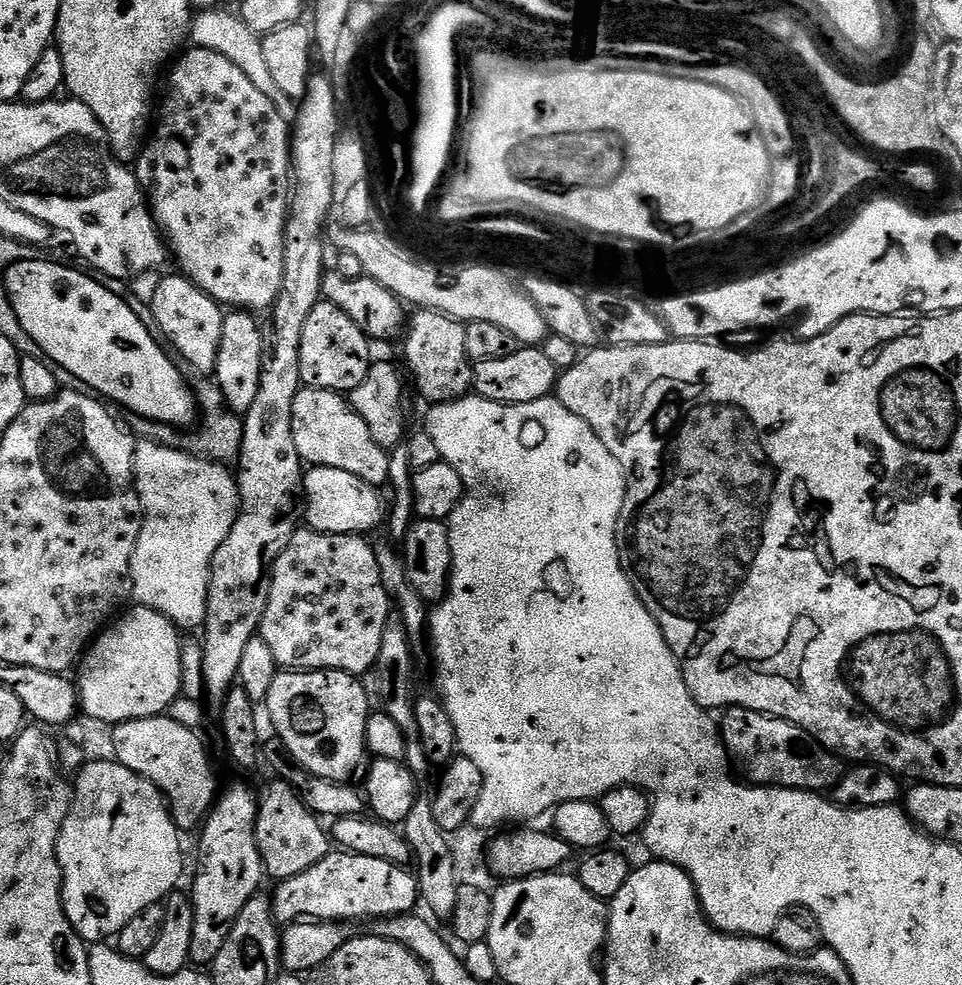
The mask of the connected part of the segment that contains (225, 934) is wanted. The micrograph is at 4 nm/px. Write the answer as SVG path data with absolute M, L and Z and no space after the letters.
M236 784L223 796L224 793L215 801L199 833L200 865L196 868L196 881L190 887L194 906L194 939L190 941L190 961L196 966L211 966L214 958L218 958L222 946L226 946L226 938L230 938L230 930L238 914L242 914L242 906L246 906L246 902L261 891L260 883L266 880L256 841L256 816L260 813L257 793L252 793L244 784Z

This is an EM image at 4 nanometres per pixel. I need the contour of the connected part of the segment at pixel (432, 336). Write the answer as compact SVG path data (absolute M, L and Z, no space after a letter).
M422 308L411 313L410 323L403 333L404 360L412 371L416 392L429 405L449 404L472 392L473 361L466 354L466 327L440 312Z

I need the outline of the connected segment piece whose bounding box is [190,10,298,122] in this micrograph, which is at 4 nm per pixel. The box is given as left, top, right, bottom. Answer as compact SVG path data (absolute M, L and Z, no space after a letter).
M200 10L193 15L190 29L191 43L197 48L214 50L222 54L222 58L230 58L230 62L234 62L234 66L238 66L238 70L242 70L242 74L246 74L246 78L250 78L250 82L254 82L254 86L258 86L258 90L262 90L262 94L266 94L266 98L270 98L270 102L278 106L278 114L282 114L284 120L295 121L298 111L297 101L282 94L282 90L278 90L274 82L274 77L270 75L270 69L266 67L266 58L262 55L261 33L250 30L250 26L246 26L246 22L242 22L239 15L232 13L231 16L228 12L220 11Z

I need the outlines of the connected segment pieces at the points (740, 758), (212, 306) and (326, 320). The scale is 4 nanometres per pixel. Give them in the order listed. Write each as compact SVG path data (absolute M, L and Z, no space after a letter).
M729 708L723 713L722 739L729 757L740 763L747 779L756 786L797 788L803 792L827 793L835 788L846 764L826 746L819 744L804 728L749 708Z
M183 274L175 275L165 275L161 279L150 305L153 316L151 319L161 335L175 346L178 354L182 354L189 369L197 373L215 373L218 346L222 342L225 313L221 305L210 299L193 280Z
M322 302L314 306L310 318L306 318L306 330L302 330L300 365L302 381L309 388L325 388L331 392L350 394L366 378L372 352L368 349L370 338L338 306Z

